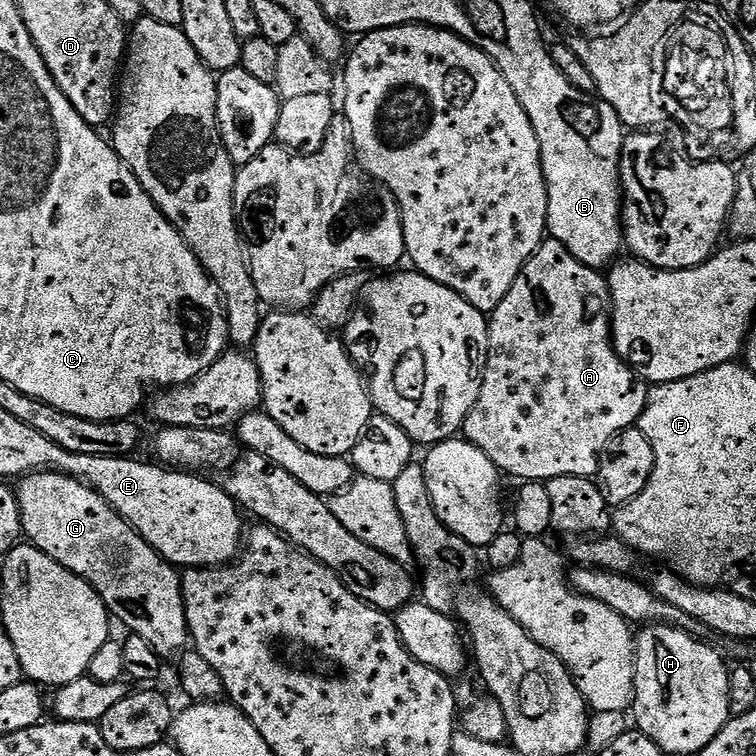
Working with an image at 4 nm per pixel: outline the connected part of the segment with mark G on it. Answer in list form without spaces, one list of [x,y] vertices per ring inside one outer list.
[[[41,470],[19,477],[15,485],[21,512],[23,539],[66,570],[88,583],[102,598],[113,617],[128,627],[127,631],[138,638],[146,638],[150,646],[162,658],[175,657],[185,651],[189,643],[188,623],[184,591],[180,585],[181,573],[167,560],[163,560],[153,548],[122,519],[104,499],[87,484],[67,476],[65,472]]]

